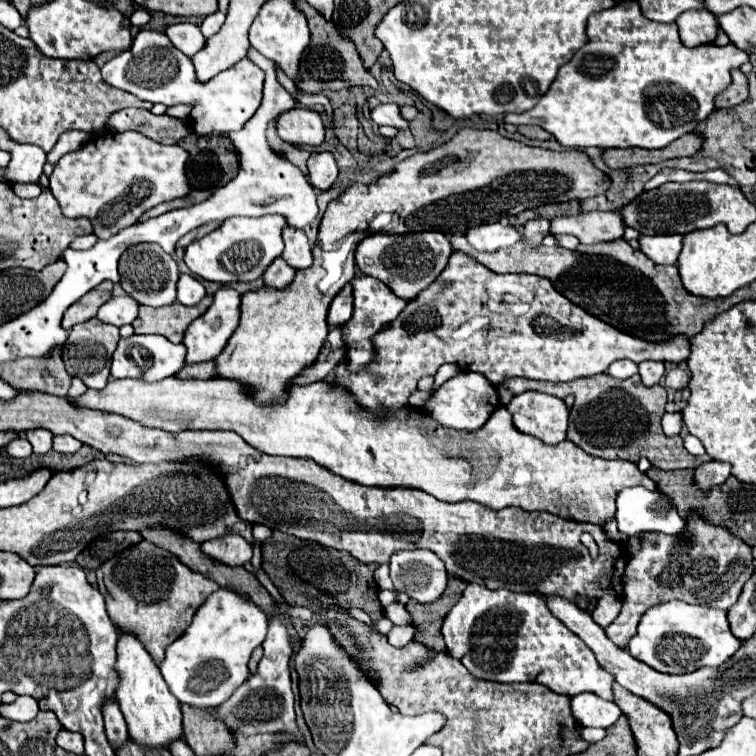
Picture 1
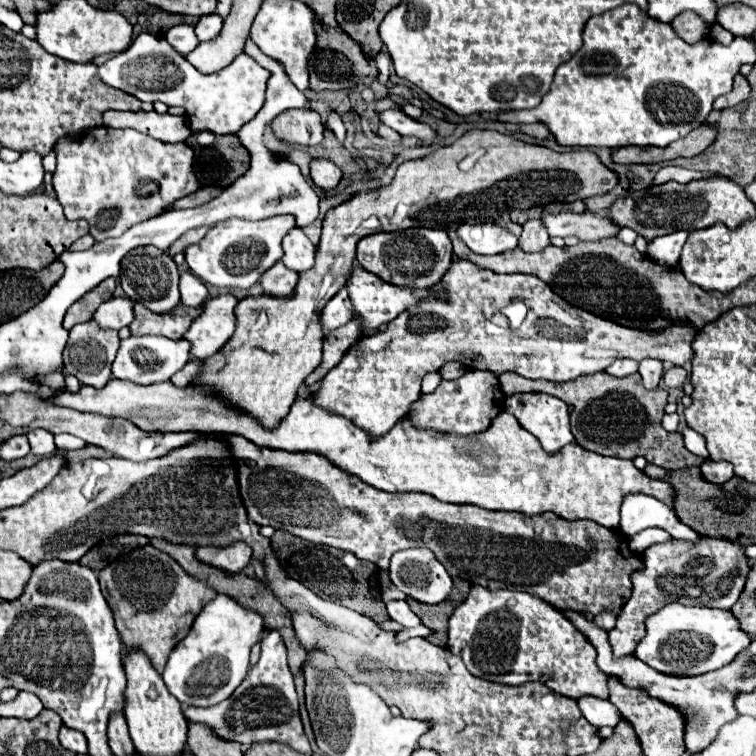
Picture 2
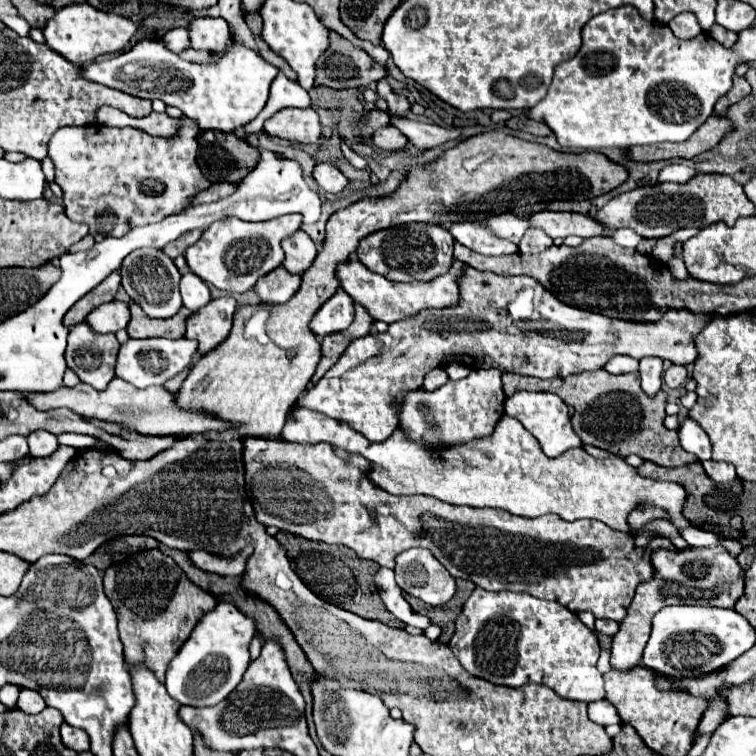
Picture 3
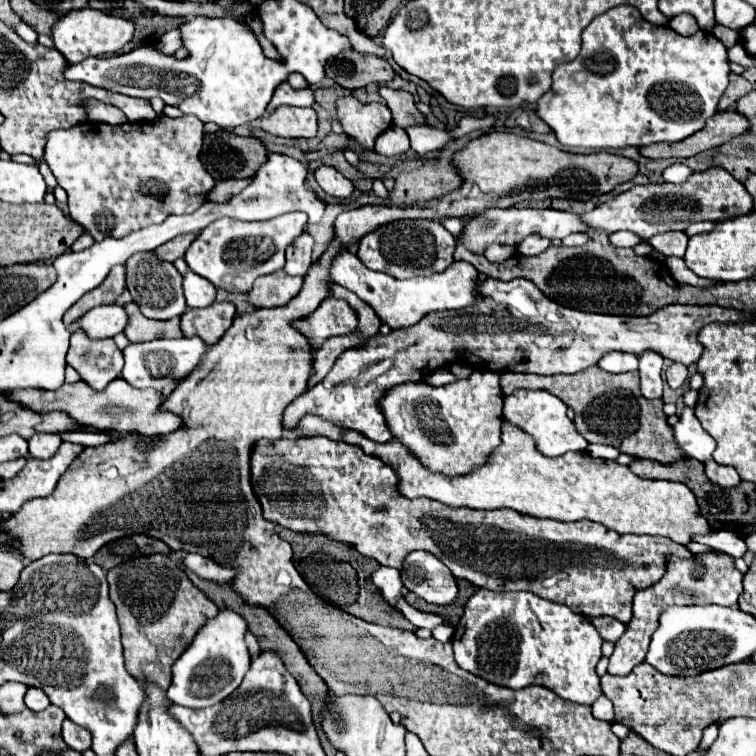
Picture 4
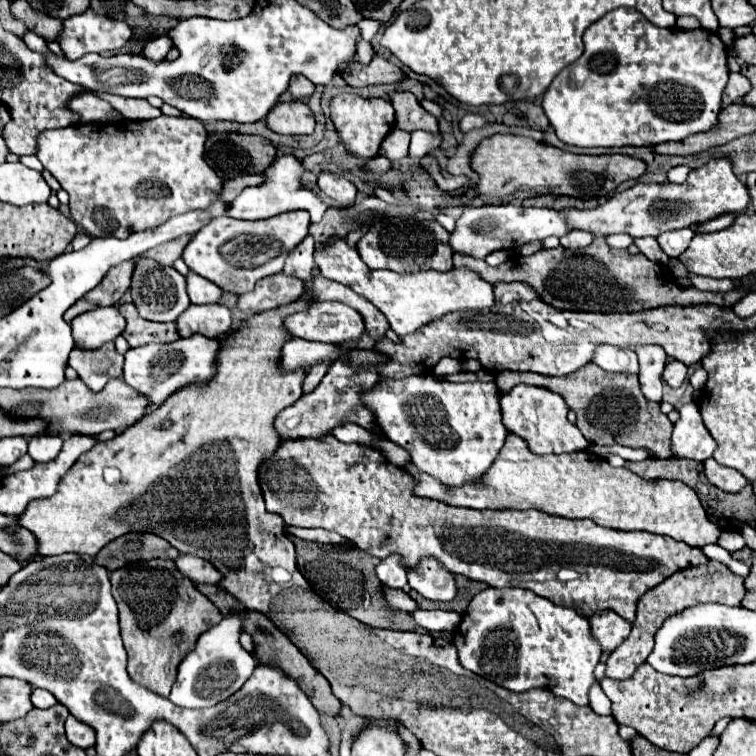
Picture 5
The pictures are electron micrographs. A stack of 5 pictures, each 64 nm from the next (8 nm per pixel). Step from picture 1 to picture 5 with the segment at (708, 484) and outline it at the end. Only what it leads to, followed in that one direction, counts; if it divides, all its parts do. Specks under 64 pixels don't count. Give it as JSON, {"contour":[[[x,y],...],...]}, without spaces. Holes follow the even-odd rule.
{"contour":[[[714,458],[706,460],[704,466],[706,466],[706,478],[714,486],[718,486],[720,490],[724,490],[724,492],[738,492],[740,486],[746,484],[746,480],[742,478],[740,472],[736,472],[734,468],[726,468],[726,466],[718,464]]]}

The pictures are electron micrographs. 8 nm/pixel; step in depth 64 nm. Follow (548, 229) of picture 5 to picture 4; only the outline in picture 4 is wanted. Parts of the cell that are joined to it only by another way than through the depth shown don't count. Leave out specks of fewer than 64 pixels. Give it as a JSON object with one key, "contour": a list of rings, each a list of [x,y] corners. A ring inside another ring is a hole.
{"contour":[[[490,208],[486,210],[482,216],[474,216],[466,222],[466,230],[464,230],[464,238],[460,240],[468,250],[476,252],[476,254],[482,254],[484,248],[492,242],[498,242],[498,244],[510,244],[510,246],[518,246],[526,236],[530,234],[540,234],[544,238],[564,238],[568,234],[574,234],[574,232],[592,232],[594,228],[588,226],[586,222],[582,222],[582,218],[578,214],[572,214],[572,212],[560,212],[560,210],[534,210],[534,208],[528,208],[528,210],[518,210],[518,208],[506,208],[506,210],[500,210],[500,208]]]}

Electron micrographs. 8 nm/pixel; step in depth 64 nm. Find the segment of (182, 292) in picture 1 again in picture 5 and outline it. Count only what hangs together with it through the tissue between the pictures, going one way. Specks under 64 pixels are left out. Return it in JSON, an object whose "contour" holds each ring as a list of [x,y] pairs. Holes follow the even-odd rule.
{"contour":[[[188,272],[186,276],[186,290],[192,304],[214,304],[222,294],[222,290],[216,284],[212,284],[210,280],[204,280],[194,272]]]}

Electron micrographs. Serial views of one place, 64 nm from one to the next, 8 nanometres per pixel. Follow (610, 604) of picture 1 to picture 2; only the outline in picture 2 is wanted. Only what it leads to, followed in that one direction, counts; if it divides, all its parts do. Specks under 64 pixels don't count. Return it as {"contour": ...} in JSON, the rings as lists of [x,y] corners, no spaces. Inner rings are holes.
{"contour":[[[604,610],[604,614],[596,614],[596,616],[594,616],[594,622],[596,622],[596,626],[600,626],[602,630],[612,630],[612,626],[616,624],[616,614]]]}

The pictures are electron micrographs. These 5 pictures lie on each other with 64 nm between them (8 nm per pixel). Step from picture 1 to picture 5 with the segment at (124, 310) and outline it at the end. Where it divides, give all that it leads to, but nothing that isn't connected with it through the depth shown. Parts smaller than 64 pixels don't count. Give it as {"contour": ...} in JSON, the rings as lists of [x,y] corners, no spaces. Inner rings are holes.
{"contour":[[[116,306],[94,308],[72,320],[72,336],[86,350],[94,350],[104,342],[112,342],[118,334],[124,332],[124,326],[126,320]]]}

